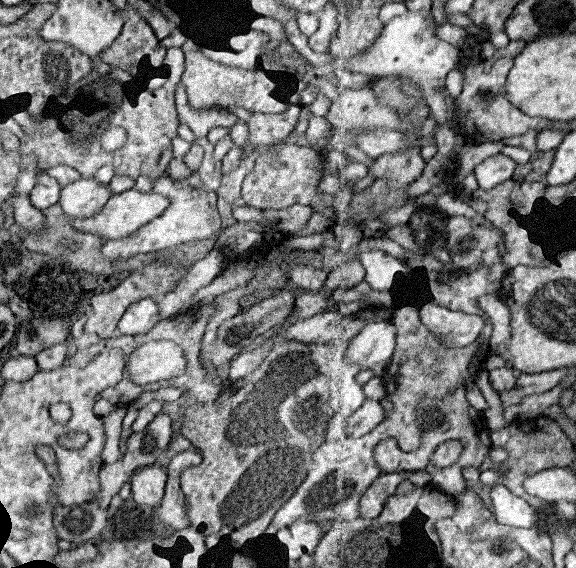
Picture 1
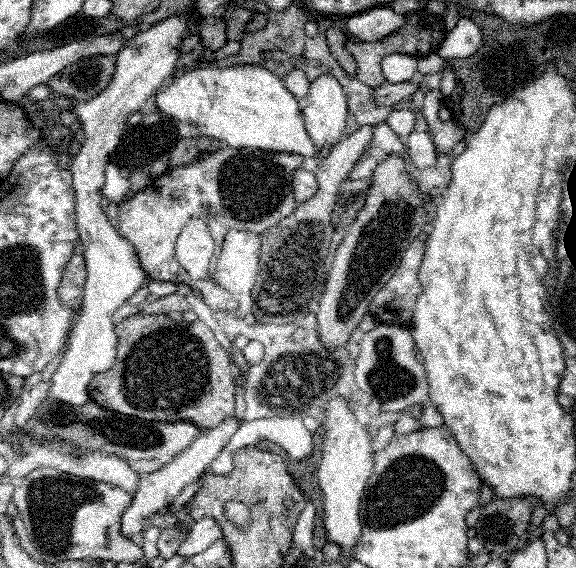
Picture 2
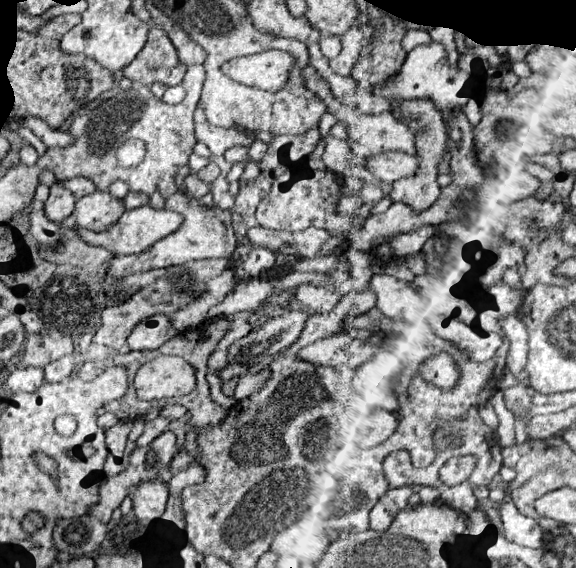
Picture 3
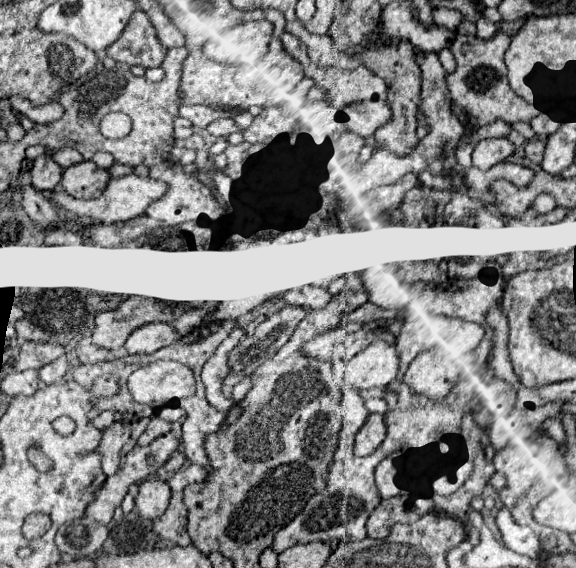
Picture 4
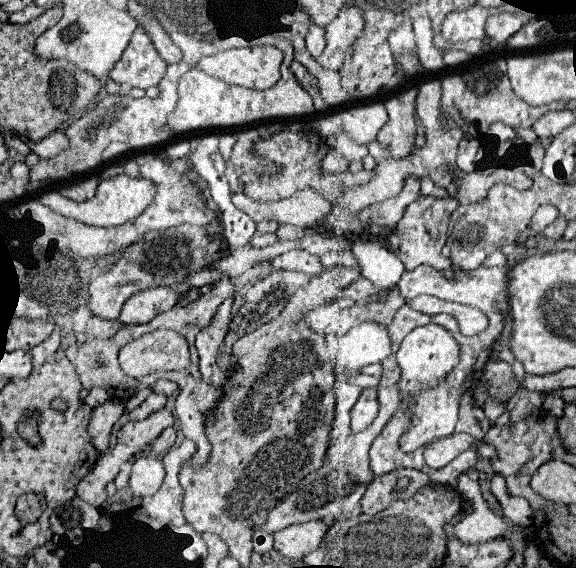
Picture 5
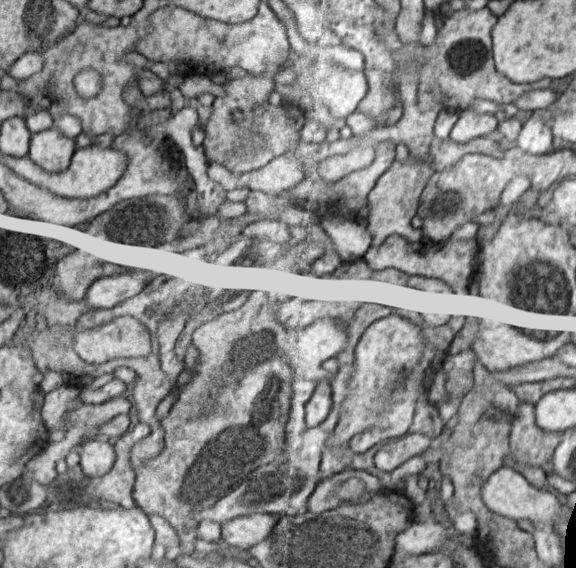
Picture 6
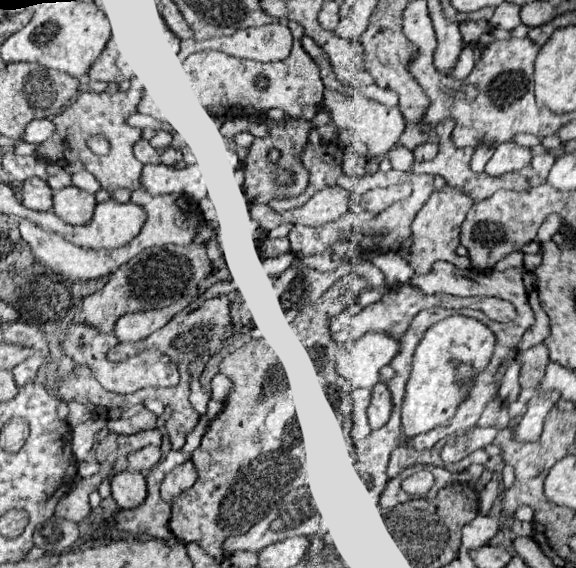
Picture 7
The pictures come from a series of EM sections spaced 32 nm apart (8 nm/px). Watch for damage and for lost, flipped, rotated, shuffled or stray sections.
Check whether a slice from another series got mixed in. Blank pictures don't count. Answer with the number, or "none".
2

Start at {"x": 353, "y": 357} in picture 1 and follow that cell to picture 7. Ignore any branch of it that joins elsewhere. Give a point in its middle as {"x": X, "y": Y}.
{"x": 360, "y": 363}

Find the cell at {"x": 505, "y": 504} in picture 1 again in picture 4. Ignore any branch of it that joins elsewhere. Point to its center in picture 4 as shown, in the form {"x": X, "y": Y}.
{"x": 520, "y": 540}

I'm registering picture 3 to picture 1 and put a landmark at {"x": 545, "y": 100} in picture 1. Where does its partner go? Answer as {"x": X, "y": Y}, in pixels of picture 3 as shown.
{"x": 571, "y": 120}

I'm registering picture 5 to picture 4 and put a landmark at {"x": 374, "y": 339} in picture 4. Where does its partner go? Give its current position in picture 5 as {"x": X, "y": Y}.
{"x": 368, "y": 315}

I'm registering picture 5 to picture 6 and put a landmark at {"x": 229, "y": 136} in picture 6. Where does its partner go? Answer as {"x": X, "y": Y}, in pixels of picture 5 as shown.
{"x": 252, "y": 166}

